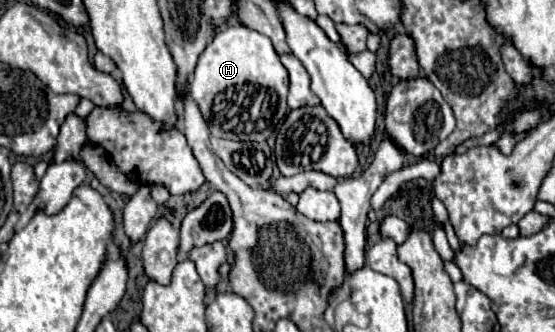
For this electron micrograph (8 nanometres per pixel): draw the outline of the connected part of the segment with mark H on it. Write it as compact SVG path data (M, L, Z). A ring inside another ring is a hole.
M241 24L223 28L197 60L191 98L201 108L213 136L227 140L265 142L289 114L289 76L271 40Z

